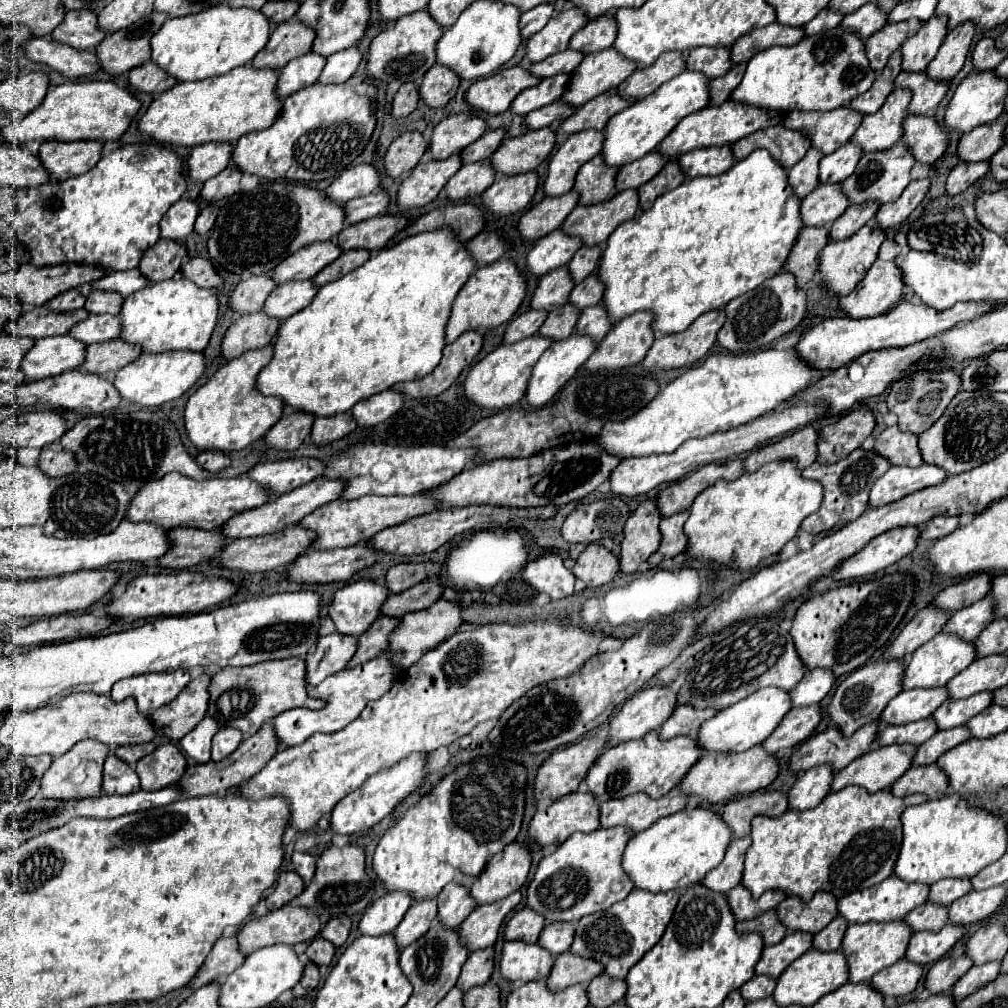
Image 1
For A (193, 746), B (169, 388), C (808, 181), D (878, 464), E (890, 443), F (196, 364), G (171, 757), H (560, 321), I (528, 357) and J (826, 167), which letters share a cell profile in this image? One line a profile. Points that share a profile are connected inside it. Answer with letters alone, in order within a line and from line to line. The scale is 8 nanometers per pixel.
A
B F
C
D
E
G
H
I
J

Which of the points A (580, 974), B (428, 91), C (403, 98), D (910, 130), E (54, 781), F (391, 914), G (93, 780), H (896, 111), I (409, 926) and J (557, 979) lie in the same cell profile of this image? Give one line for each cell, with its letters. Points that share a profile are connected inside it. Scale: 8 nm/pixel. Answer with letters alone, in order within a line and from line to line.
A J
B
C
D
E G
F
H
I

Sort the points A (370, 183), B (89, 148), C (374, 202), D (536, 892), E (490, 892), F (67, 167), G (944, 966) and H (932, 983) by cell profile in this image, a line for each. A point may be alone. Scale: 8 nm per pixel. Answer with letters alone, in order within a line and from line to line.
A
B F
C
D
E
G H

